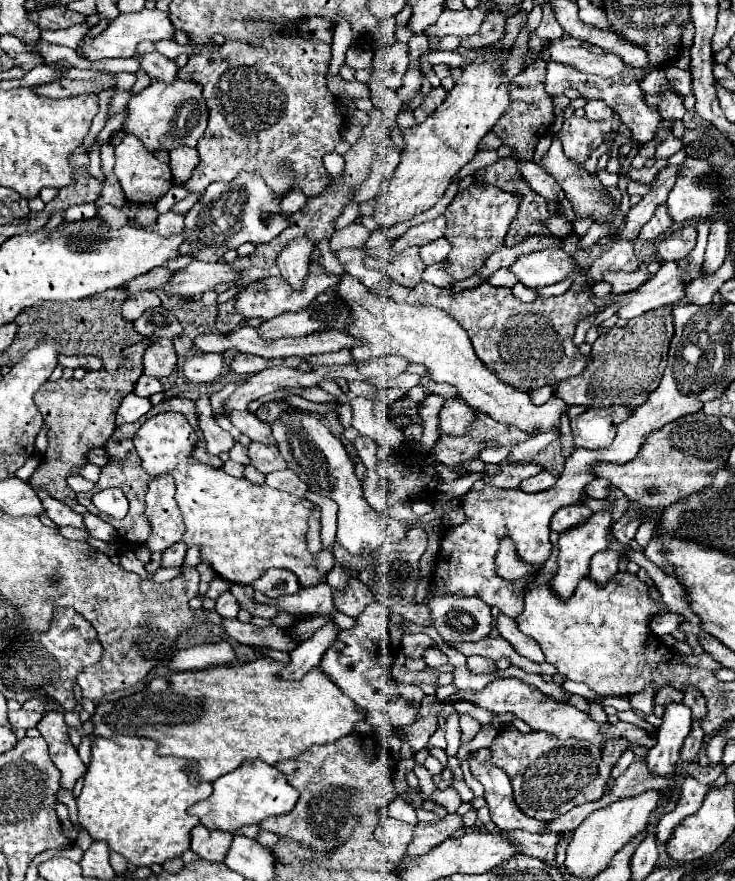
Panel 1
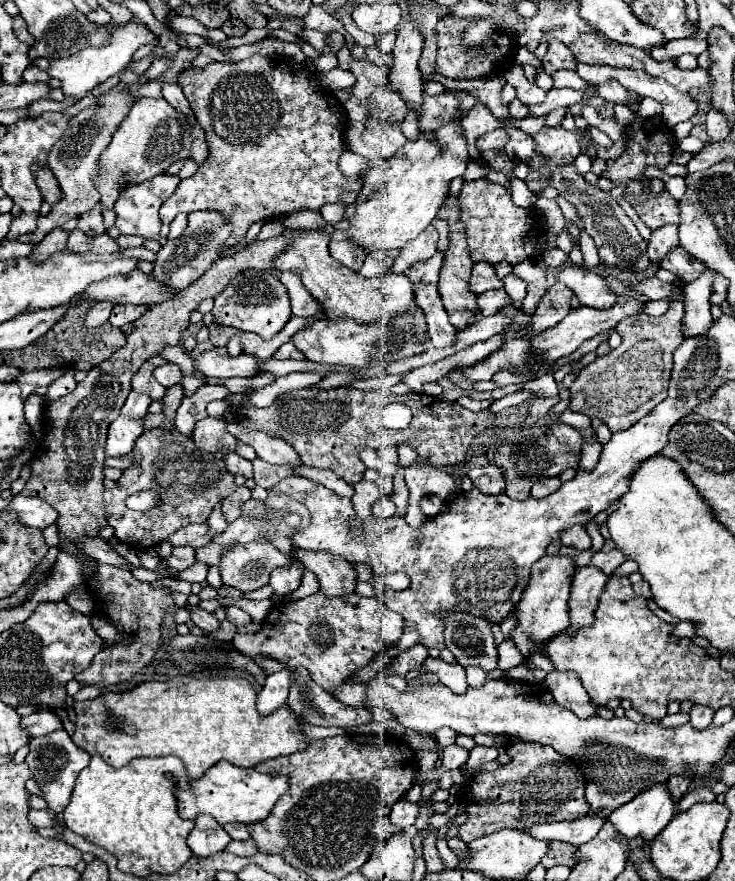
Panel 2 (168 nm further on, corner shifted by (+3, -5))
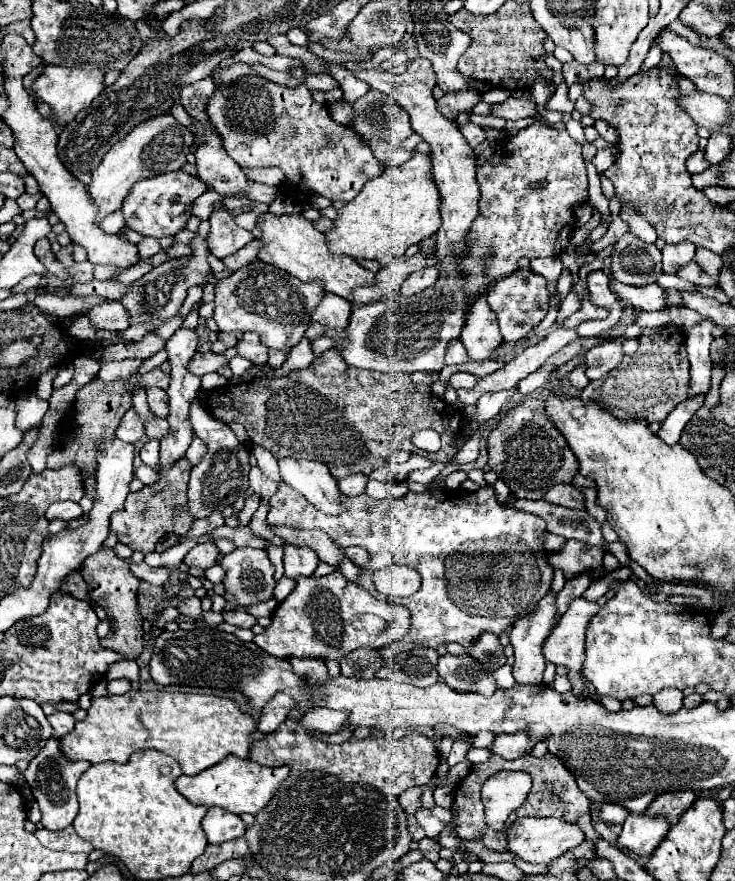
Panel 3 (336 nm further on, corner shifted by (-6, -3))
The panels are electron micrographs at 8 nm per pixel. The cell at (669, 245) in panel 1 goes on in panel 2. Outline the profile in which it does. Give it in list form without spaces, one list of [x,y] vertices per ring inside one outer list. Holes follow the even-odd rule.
[[[681,246],[673,248],[663,260],[661,260],[661,268],[673,272],[675,276],[679,276],[683,282],[691,282],[697,280],[701,276],[701,272],[705,270],[705,264],[695,260],[693,256],[689,256]]]

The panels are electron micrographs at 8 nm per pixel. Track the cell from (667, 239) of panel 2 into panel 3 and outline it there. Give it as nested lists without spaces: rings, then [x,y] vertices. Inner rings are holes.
[[[680,242],[680,244],[666,244],[662,250],[662,262],[664,272],[674,274],[680,266],[686,266],[694,258],[696,246],[692,242]]]

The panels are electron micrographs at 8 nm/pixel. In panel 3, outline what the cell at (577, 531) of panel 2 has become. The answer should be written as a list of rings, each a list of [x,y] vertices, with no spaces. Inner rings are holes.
[[[568,540],[560,552],[552,552],[550,566],[560,568],[566,578],[572,578],[574,574],[602,568],[602,556],[602,546],[590,546],[580,540]]]

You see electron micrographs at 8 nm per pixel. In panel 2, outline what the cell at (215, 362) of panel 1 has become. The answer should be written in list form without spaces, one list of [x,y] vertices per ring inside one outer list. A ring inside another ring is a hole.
[[[171,362],[155,368],[155,370],[153,370],[153,376],[155,376],[155,380],[159,380],[159,384],[163,384],[165,388],[169,388],[169,386],[173,386],[173,384],[177,384],[177,382],[183,380],[181,368],[179,368],[177,364],[171,364]]]

